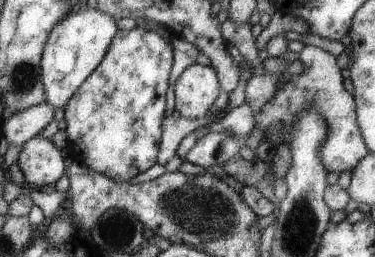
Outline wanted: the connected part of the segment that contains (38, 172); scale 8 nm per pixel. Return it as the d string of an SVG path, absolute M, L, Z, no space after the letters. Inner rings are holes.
M43 136L29 139L23 146L17 165L24 179L38 189L55 185L65 173L65 159L61 151Z

